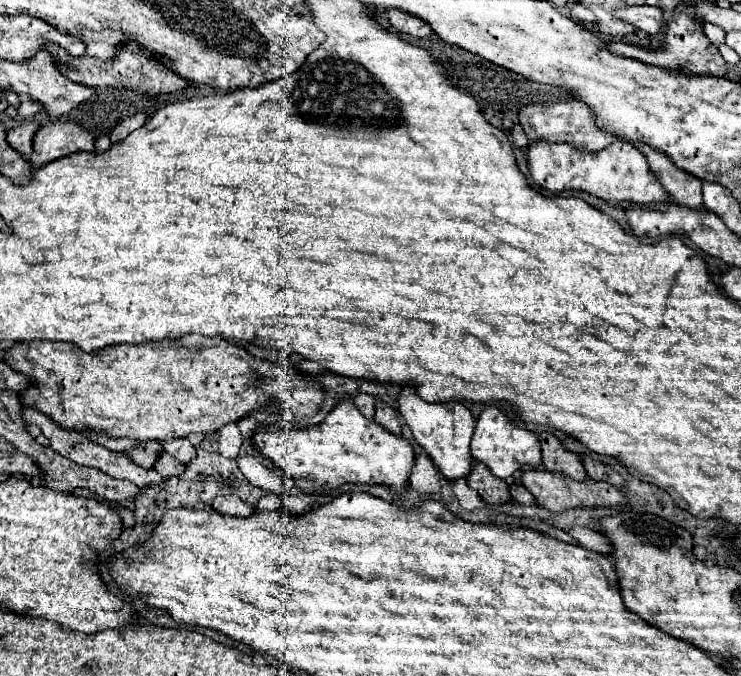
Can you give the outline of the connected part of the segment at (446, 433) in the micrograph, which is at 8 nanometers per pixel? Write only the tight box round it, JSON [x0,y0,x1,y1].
[397,387,475,481]

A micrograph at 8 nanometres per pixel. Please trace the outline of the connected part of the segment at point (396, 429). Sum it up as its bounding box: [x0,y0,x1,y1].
[375,401,401,435]

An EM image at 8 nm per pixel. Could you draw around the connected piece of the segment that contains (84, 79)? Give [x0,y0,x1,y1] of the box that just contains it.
[49,43,191,99]

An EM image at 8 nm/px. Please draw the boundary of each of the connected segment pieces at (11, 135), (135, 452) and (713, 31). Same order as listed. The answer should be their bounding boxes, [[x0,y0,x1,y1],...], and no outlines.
[[7,121,38,157],[123,441,163,469],[705,23,725,47]]

